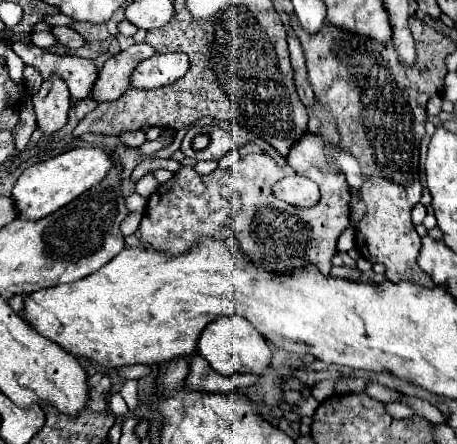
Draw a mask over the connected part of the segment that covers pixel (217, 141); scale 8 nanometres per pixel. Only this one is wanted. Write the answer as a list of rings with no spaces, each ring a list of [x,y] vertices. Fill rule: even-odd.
[[[195,126],[185,134],[181,150],[183,150],[183,154],[187,158],[193,158],[193,160],[219,160],[233,146],[235,146],[233,132],[223,130],[219,126]],[[199,134],[209,134],[211,136],[211,144],[207,148],[203,148],[203,150],[193,148],[193,138],[199,136]]]

